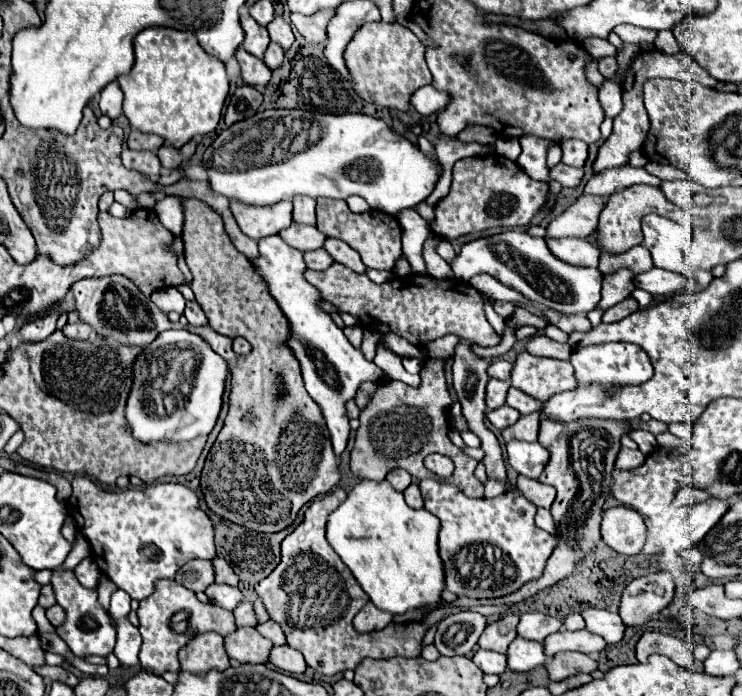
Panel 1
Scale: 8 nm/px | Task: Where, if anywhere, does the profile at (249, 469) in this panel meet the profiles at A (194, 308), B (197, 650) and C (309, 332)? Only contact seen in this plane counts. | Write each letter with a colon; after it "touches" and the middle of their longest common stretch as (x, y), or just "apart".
A: touches (203, 311)
B: apart
C: touches (295, 356)

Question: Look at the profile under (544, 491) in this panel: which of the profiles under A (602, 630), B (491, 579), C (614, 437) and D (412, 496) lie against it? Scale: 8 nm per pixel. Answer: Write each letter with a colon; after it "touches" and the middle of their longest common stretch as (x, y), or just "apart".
A: apart
B: touches (526, 498)
C: touches (553, 487)
D: apart

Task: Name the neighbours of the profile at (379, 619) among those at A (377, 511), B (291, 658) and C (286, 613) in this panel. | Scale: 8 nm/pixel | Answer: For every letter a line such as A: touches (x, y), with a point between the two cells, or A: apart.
A: touches (379, 608)
B: apart
C: touches (355, 627)

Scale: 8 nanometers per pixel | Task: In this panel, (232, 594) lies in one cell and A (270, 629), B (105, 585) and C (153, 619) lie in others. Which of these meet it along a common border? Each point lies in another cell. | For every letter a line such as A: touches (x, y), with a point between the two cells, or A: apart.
A: apart
B: apart
C: touches (221, 607)

